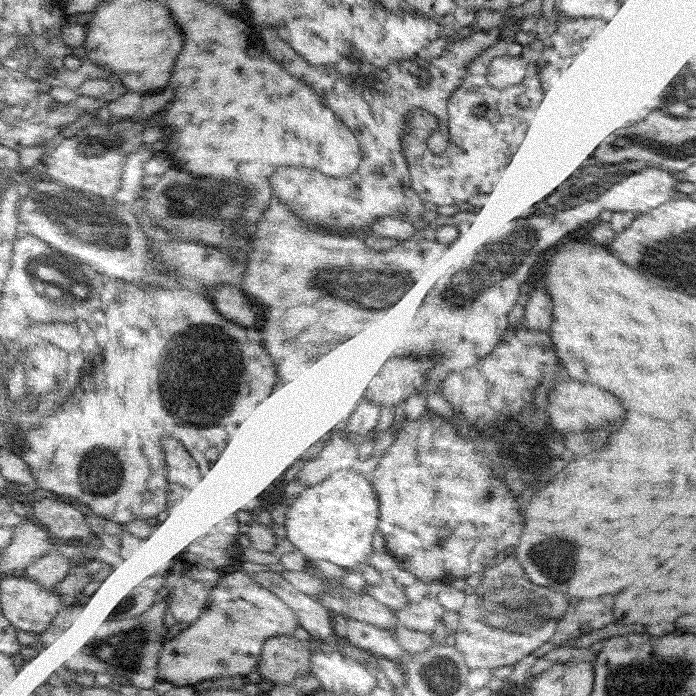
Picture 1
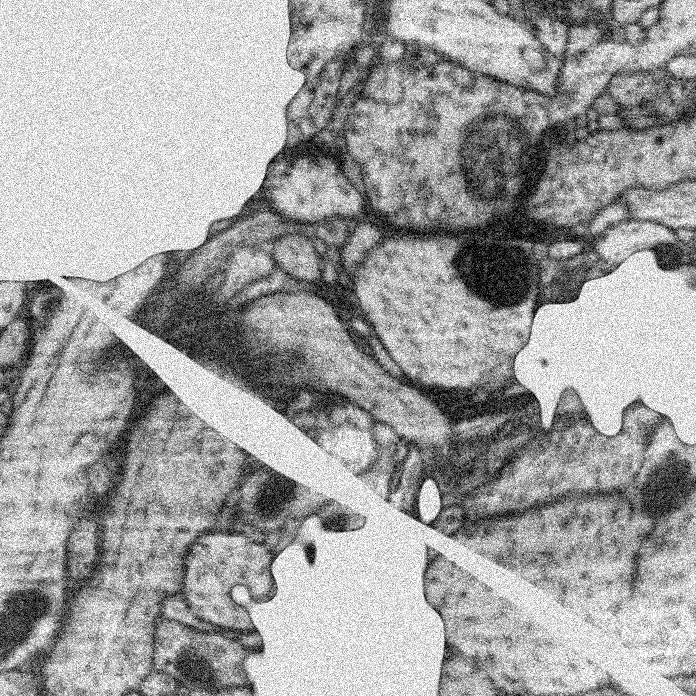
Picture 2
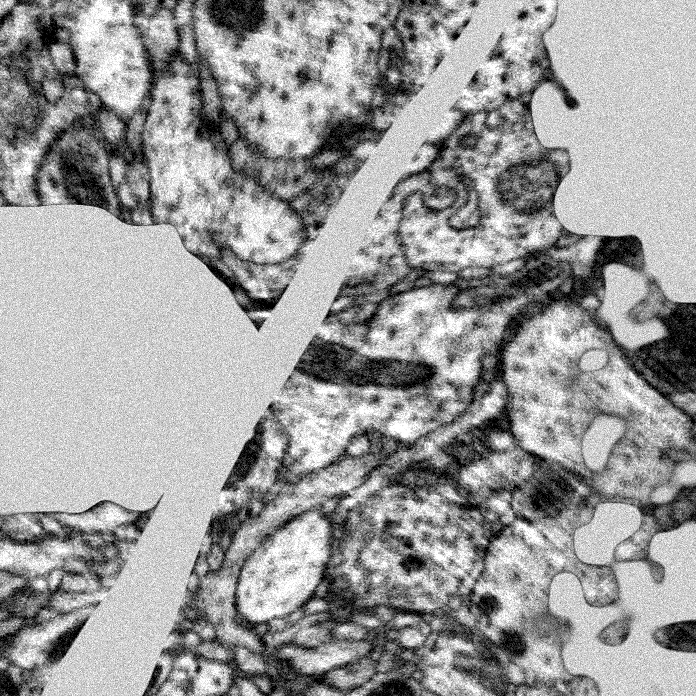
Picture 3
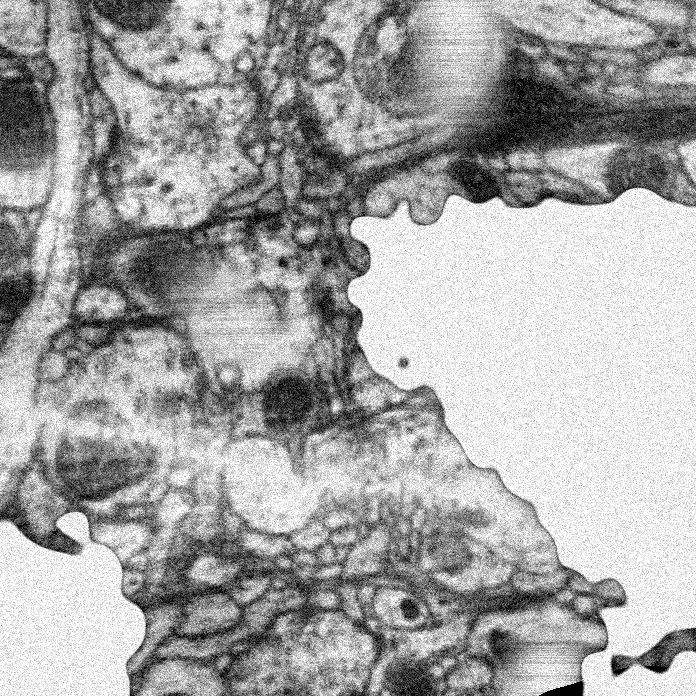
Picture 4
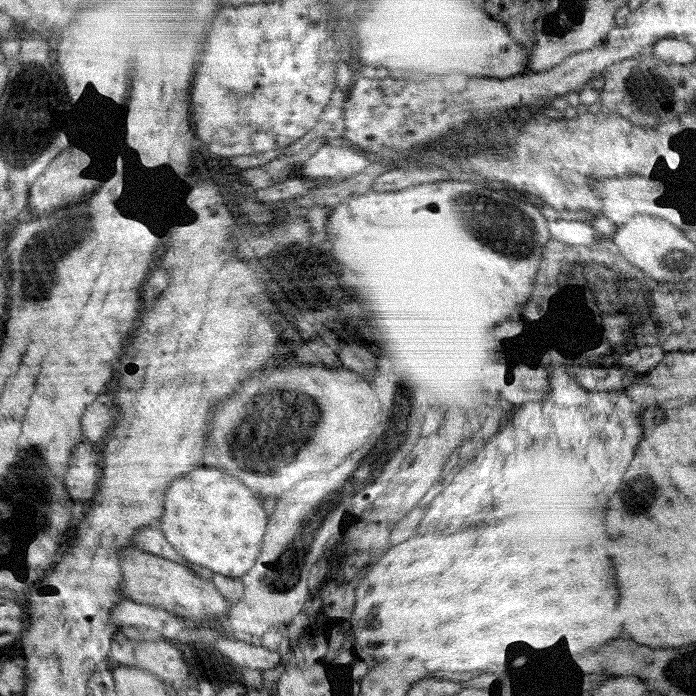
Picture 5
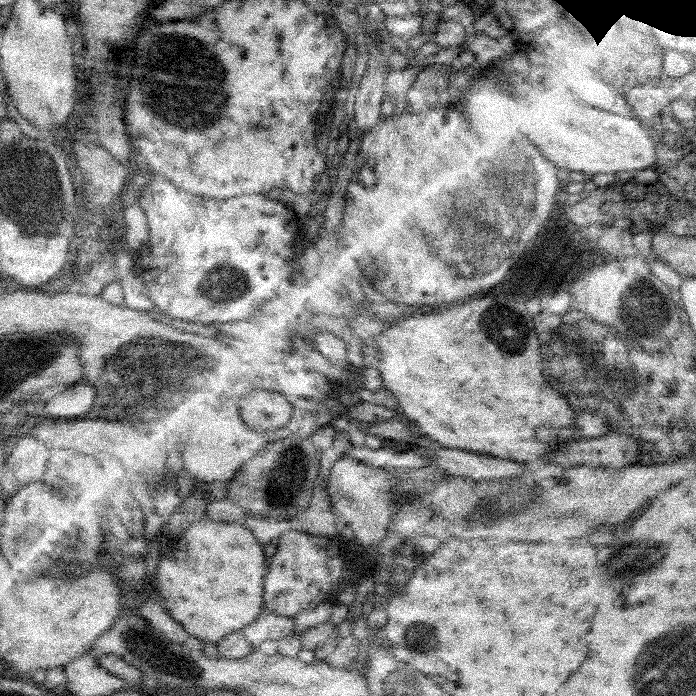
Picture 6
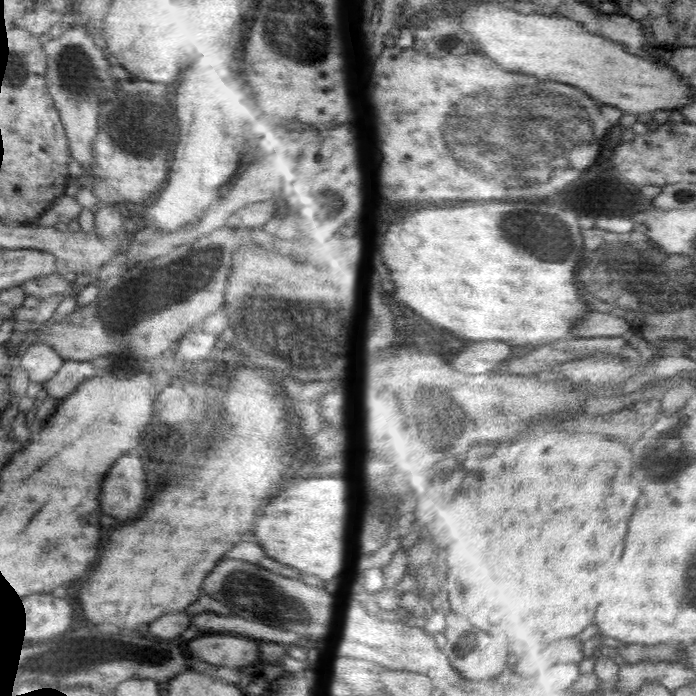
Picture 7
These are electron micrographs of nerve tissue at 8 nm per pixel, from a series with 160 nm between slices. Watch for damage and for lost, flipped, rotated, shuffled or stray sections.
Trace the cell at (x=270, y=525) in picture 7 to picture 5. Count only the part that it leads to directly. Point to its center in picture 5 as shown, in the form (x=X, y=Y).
(x=211, y=519)

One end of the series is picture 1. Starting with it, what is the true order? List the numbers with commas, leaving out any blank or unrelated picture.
1, 3, 4, 6, 7, 2, 5

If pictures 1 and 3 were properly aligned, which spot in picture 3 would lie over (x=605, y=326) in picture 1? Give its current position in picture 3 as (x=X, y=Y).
(x=576, y=410)

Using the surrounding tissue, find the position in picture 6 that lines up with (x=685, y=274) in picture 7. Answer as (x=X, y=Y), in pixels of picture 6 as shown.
(x=628, y=354)

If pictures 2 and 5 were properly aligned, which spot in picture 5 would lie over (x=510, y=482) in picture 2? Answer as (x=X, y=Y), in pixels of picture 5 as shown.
(x=505, y=470)

